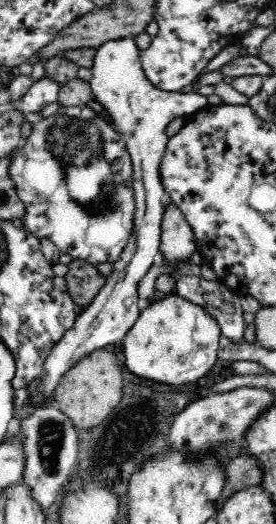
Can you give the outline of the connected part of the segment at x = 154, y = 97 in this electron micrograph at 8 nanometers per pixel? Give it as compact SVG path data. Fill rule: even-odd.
M132 37L117 41L107 42L105 45L95 49L95 59L91 67L91 78L89 84L93 97L99 101L111 118L112 125L122 134L126 144L126 149L130 152L133 165L133 190L135 195L135 224L129 241L114 264L112 264L112 272L106 277L104 287L96 294L84 313L79 315L75 320L74 326L60 338L57 344L54 344L50 355L46 359L44 365L45 381L41 391L45 391L45 395L55 395L56 387L58 387L62 375L66 373L77 361L83 357L90 355L98 348L106 347L106 345L123 341L126 333L130 331L141 315L142 307L138 299L139 283L144 279L154 263L154 258L159 253L161 241L161 227L164 215L164 208L160 201L168 199L169 195L164 191L163 185L158 171L160 158L164 153L169 138L166 136L166 125L177 118L188 118L198 110L209 105L206 96L198 92L181 92L181 91L164 91L158 89L145 74L141 64L141 50L136 46L136 42Z

